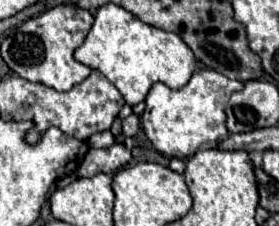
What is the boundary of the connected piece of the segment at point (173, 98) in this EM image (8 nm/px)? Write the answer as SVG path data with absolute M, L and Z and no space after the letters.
M214 69L196 71L182 89L170 89L164 83L154 83L146 97L146 109L140 117L142 131L162 155L186 159L200 147L214 145L230 137L226 129L226 103L230 95L242 87L244 85L240 81L232 81Z

